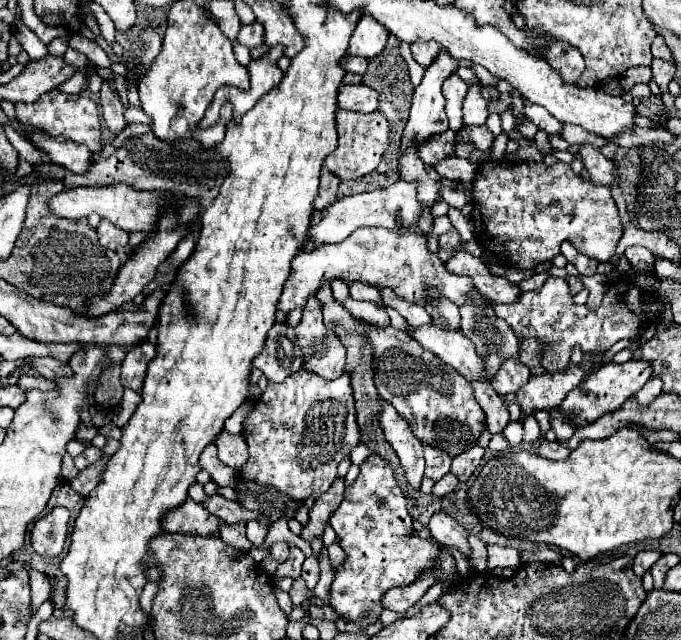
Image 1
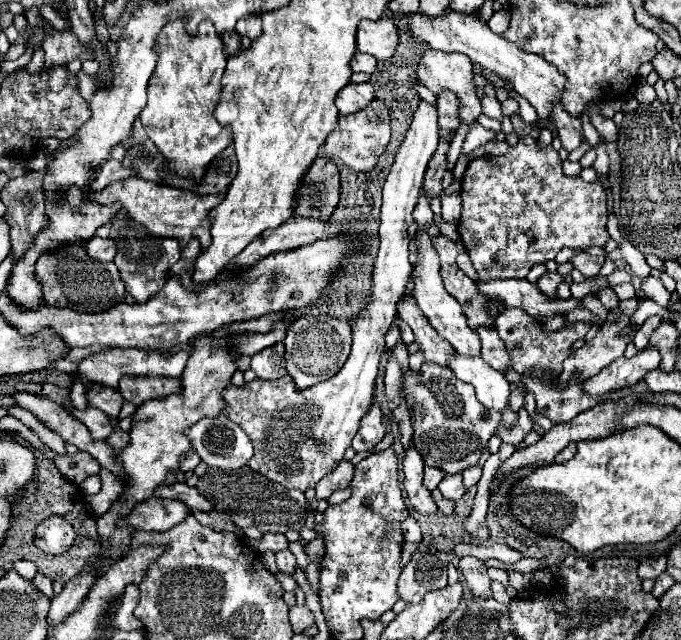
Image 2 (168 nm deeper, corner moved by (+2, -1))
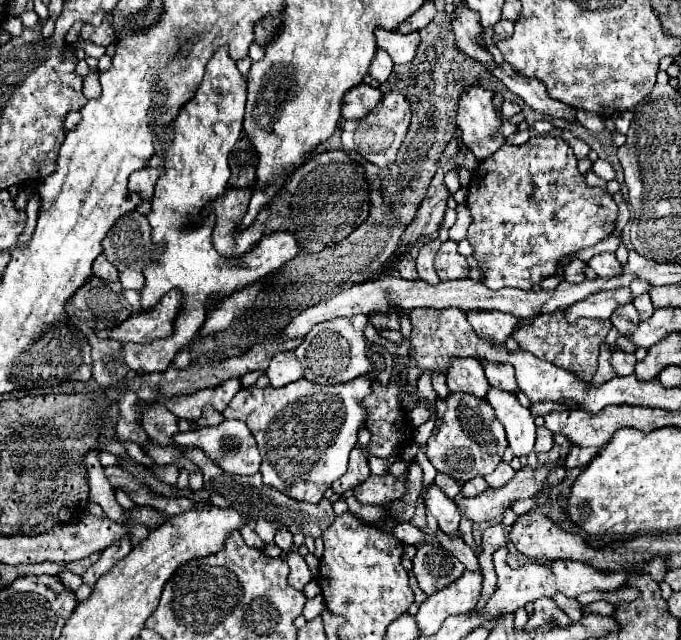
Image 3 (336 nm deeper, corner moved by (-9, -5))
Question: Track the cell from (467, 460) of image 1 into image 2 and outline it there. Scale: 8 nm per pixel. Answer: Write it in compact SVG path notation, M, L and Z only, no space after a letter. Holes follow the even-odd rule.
M488 452L480 458L480 462L478 462L476 466L464 470L464 482L466 482L466 484L476 484L476 482L480 480L480 476L482 476L482 464L486 462L486 458L488 458Z

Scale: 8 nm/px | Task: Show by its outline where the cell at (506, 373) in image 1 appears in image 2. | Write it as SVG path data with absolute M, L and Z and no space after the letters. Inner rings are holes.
M478 326L476 328L478 336L481 340L481 357L486 364L490 364L494 370L500 370L504 372L506 368L512 366L510 358L508 358L508 352L506 352L506 346L504 342L498 338L498 333L492 326Z

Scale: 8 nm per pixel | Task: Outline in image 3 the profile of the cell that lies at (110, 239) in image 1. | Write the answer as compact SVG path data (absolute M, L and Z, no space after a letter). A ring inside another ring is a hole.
M101 254L101 256L97 256L97 260L93 262L93 274L95 276L99 276L99 278L103 278L103 280L117 280L117 270L115 270L115 266L105 258L105 254Z

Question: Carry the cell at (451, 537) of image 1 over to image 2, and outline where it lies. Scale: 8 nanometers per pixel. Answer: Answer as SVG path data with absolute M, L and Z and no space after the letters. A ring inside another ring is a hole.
M464 558L464 560L466 560L466 564L460 566L460 568L464 568L460 572L466 578L466 586L470 588L472 596L480 598L480 600L490 600L492 598L492 588L490 588L492 580L486 572L486 564L476 558Z

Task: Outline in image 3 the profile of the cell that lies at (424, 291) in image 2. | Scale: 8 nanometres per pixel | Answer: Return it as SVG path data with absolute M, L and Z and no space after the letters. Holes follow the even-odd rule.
M477 358L479 364L485 370L485 376L489 380L491 386L501 388L501 390L511 390L517 392L517 382L515 382L515 370L511 368L511 364L501 364L501 362L491 362L487 358Z

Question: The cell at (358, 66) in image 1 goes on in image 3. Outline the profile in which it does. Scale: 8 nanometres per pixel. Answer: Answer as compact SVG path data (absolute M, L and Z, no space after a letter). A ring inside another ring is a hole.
M377 50L375 58L373 58L371 66L369 66L369 74L383 84L389 78L391 70L393 70L393 62L391 62L389 54L385 50Z

